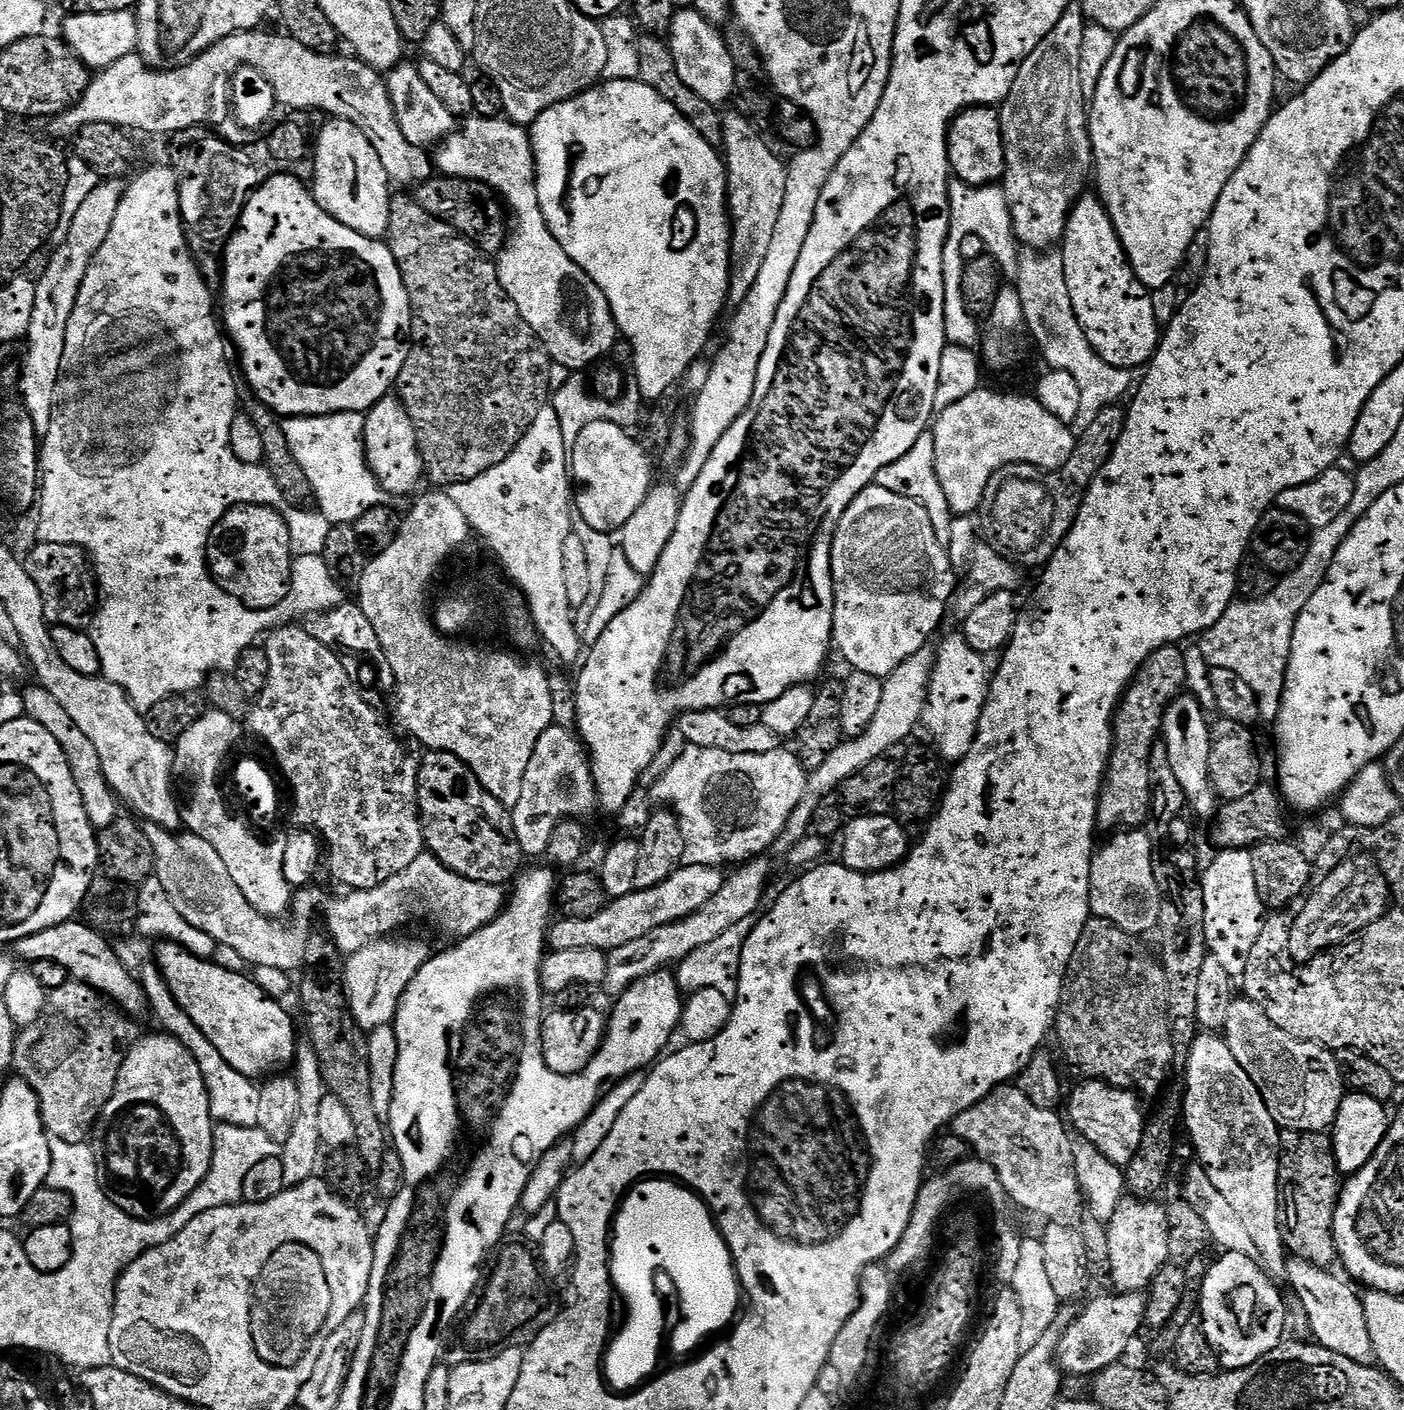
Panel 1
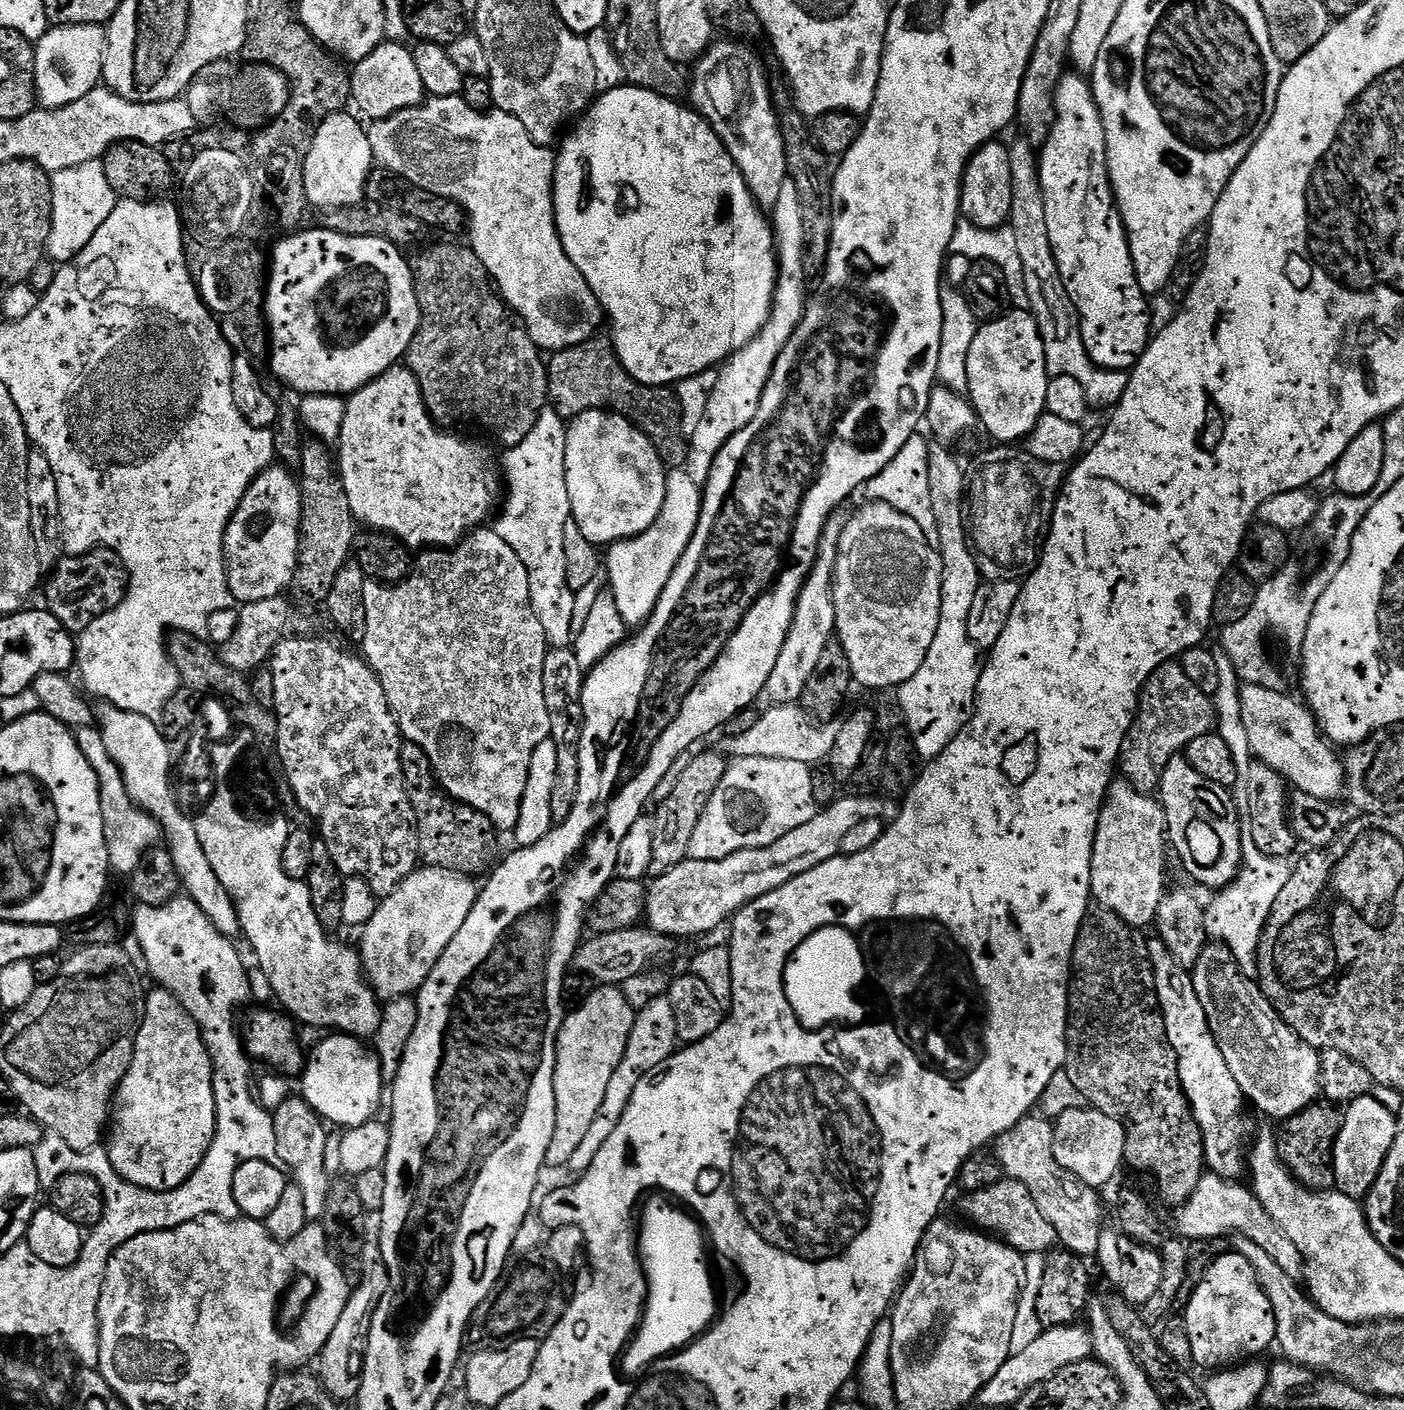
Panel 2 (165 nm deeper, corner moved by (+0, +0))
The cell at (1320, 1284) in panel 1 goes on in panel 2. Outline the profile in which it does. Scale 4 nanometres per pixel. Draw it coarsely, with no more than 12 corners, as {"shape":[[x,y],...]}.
{"shape":[[1204,1175],[1176,1220],[1192,1240],[1245,1236],[1291,1271],[1304,1259],[1251,1187]]}

